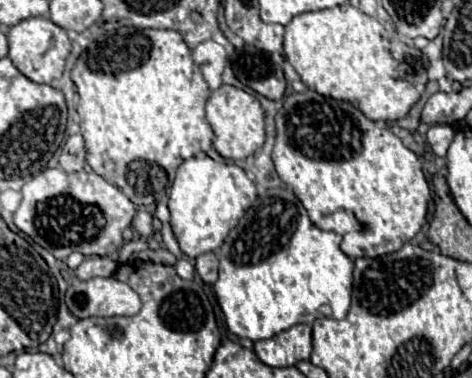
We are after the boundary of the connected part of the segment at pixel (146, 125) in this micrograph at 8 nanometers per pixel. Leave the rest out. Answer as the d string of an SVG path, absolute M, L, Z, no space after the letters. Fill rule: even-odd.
M121 27L107 41L91 43L79 55L71 71L71 81L77 85L77 93L81 97L77 113L81 117L79 125L87 147L87 163L91 169L107 183L121 189L133 203L141 203L141 199L153 199L155 193L165 191L167 185L173 183L181 161L200 152L211 157L214 133L205 121L207 101L215 89L228 85L223 83L222 76L226 66L231 66L230 55L226 47L215 41L203 41L193 51L189 51L181 33L171 29ZM133 161L147 161L159 167L159 171L149 171L149 177L147 173L131 173L129 167Z

